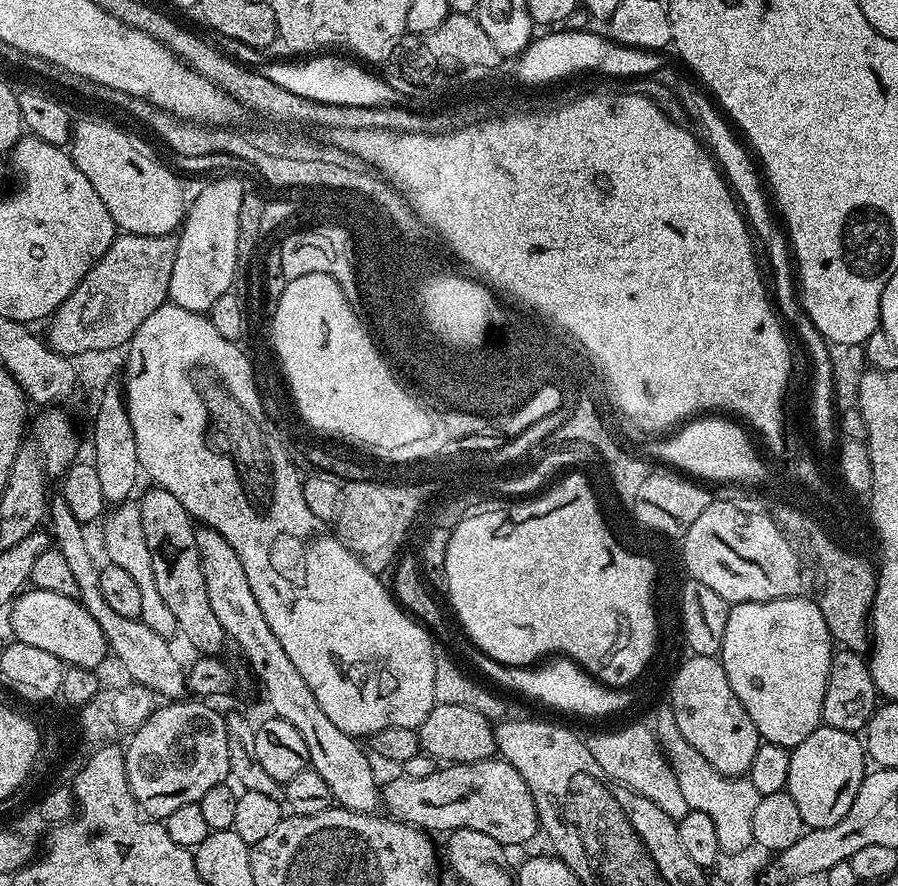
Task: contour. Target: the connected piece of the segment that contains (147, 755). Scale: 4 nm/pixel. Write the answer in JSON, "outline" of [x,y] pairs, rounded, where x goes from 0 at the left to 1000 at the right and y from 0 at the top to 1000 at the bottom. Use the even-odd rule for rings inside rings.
{"outline":[[[205,788],[199,792],[187,792],[182,796],[184,799],[175,798],[164,814],[141,836],[138,845],[138,863],[140,865],[140,878],[143,879],[143,889],[149,896],[153,910],[156,911],[163,921],[170,923],[182,923],[188,921],[193,914],[198,914],[198,910],[207,910],[208,907],[222,907],[225,896],[229,896],[229,892],[234,892],[234,887],[243,887],[251,884],[255,879],[255,843],[252,835],[252,815],[248,807],[239,804],[232,796],[232,792],[224,792],[218,788]]]}

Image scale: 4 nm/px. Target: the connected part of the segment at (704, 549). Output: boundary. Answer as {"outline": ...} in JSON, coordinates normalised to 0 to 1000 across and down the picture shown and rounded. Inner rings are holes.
{"outline":[[[794,563],[773,588],[769,604],[766,605],[765,628],[771,646],[785,659],[793,660],[800,675],[811,678],[812,683],[874,677],[878,673],[889,673],[896,667],[895,646],[891,642],[892,624],[874,607],[854,577],[832,578],[811,564]]]}

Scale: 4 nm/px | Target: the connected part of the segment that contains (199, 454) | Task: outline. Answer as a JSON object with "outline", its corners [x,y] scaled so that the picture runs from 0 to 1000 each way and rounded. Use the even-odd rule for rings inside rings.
{"outline":[[[184,341],[154,368],[153,375],[141,387],[143,426],[137,427],[136,435],[159,536],[161,538],[165,536],[170,547],[189,553],[189,558],[194,558],[194,562],[198,562],[198,567],[203,567],[205,574],[213,580],[215,588],[247,603],[247,607],[252,607],[252,612],[261,616],[261,625],[265,625],[265,631],[269,633],[269,643],[274,643],[278,666],[283,666],[283,676],[292,687],[292,694],[295,695],[301,711],[305,711],[305,720],[314,725],[314,734],[318,734],[332,761],[341,765],[341,774],[350,779],[354,797],[359,797],[359,802],[367,810],[367,815],[372,815],[372,819],[376,819],[376,824],[393,833],[402,833],[401,831],[412,833],[421,824],[430,824],[434,819],[467,823],[468,817],[474,815],[481,798],[487,795],[483,783],[483,761],[488,733],[481,728],[482,719],[478,710],[445,685],[438,669],[430,663],[429,656],[427,659],[423,656],[427,653],[420,647],[408,643],[405,635],[372,604],[371,597],[350,579],[343,578],[343,573],[339,573],[339,564],[334,564],[334,546],[330,546],[330,533],[321,528],[321,519],[316,519],[312,501],[303,497],[303,488],[298,488],[294,470],[290,470],[290,456],[285,456],[285,442],[281,442],[281,421],[277,420],[275,412],[271,412],[263,397],[266,389],[252,386],[252,381],[247,381],[247,377],[238,372],[236,362],[231,356],[213,352],[190,341]]]}

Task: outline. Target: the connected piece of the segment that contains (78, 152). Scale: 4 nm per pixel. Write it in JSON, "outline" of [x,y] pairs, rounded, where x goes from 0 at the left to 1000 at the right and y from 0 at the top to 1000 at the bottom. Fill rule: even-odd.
{"outline":[[[94,135],[90,140],[88,137],[81,143],[78,155],[78,175],[87,192],[96,196],[100,210],[109,214],[109,223],[118,228],[118,237],[122,237],[122,246],[127,246],[129,256],[135,263],[165,266],[193,265],[204,254],[207,243],[207,221],[205,226],[205,212],[199,203],[202,200],[190,188],[187,191],[180,182],[173,181],[149,155],[141,153],[136,146],[128,144],[116,135]]]}

